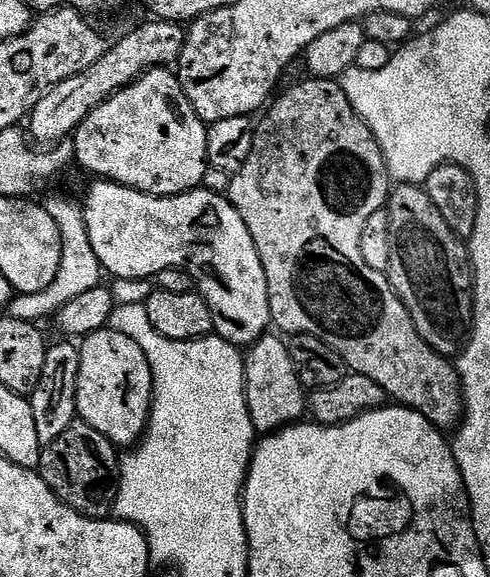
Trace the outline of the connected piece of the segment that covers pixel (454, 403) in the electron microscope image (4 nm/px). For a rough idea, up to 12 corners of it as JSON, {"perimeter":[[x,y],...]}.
{"perimeter":[[338,81],[266,108],[225,191],[272,324],[440,429],[456,364],[361,241],[381,145]]}

